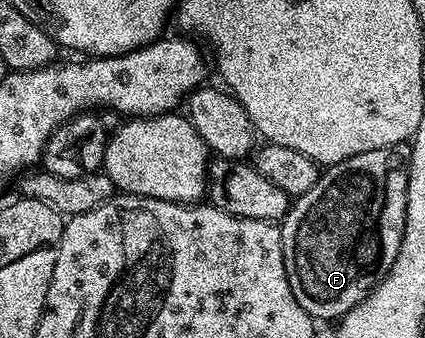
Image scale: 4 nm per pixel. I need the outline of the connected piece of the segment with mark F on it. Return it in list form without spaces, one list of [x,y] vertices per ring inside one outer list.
[[[386,147],[385,149],[373,149],[369,153],[357,153],[340,163],[332,163],[320,174],[317,185],[309,189],[309,193],[298,196],[288,206],[287,214],[281,220],[281,230],[283,232],[283,256],[285,257],[285,273],[289,285],[293,289],[293,297],[297,297],[297,305],[305,309],[312,319],[322,321],[322,319],[332,319],[338,321],[343,318],[349,309],[353,309],[366,295],[376,287],[379,281],[391,271],[391,266],[397,261],[397,255],[401,249],[403,234],[405,233],[405,221],[407,220],[407,172],[408,164],[399,156],[398,150]]]

